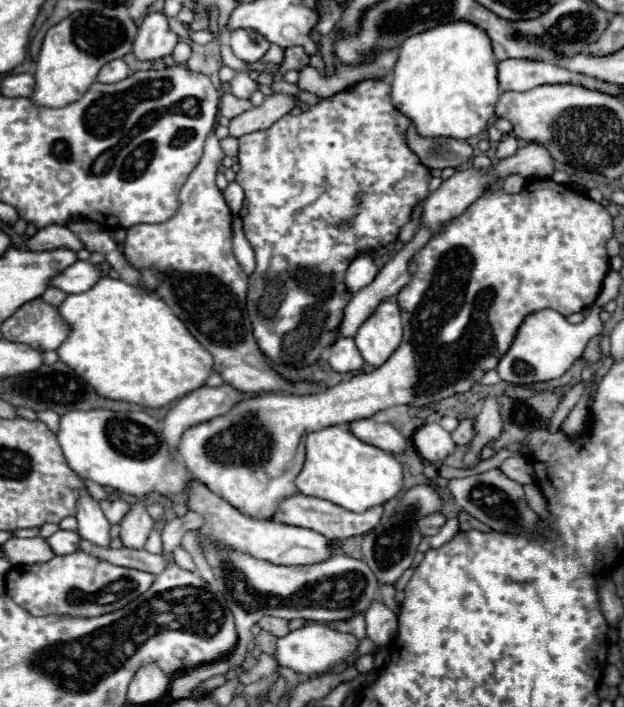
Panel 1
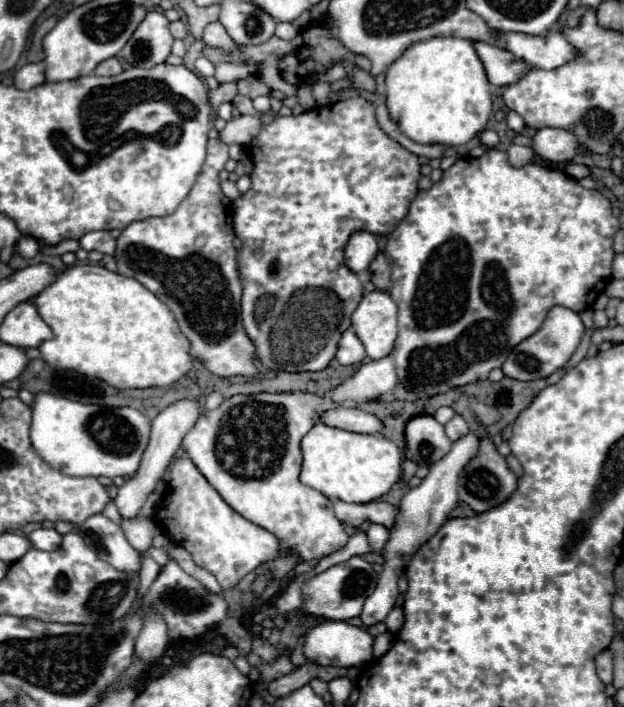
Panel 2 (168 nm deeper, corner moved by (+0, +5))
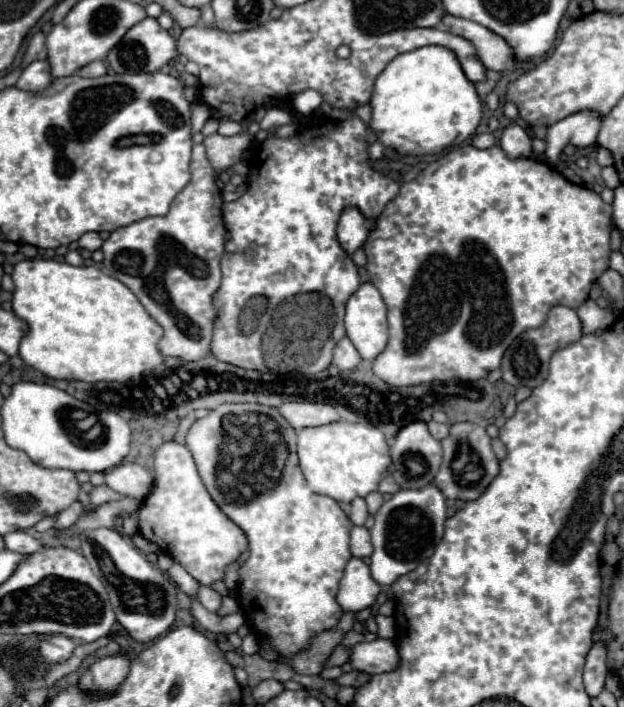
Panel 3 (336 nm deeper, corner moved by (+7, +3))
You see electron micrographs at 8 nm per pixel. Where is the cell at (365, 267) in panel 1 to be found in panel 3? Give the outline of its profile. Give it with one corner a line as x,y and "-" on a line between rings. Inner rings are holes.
344,210
338,222
338,242
346,250
346,254
354,254
358,248
364,246
368,238
366,218
358,210

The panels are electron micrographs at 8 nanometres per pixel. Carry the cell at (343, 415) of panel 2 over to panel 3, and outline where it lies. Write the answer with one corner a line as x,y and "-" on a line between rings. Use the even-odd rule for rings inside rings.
288,402
282,404
278,410
296,430
306,426
324,426
342,420
342,416
334,410
334,406
318,402

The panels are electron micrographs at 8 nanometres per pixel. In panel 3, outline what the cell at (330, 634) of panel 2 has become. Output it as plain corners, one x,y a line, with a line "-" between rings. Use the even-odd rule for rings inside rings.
376,638
372,642
358,642
350,648
348,662
358,672
382,674
398,666
398,650
392,640

